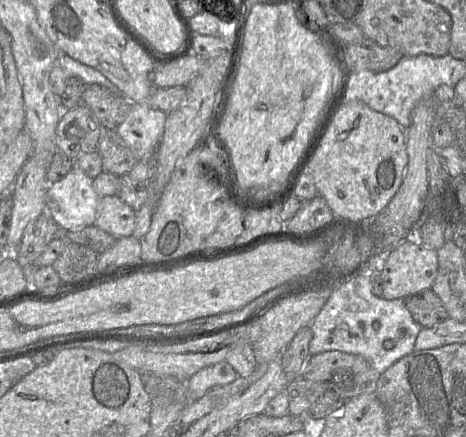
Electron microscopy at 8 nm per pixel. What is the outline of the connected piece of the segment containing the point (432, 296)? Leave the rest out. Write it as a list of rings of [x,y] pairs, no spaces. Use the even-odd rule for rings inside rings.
[[[431,288],[408,296],[404,301],[413,319],[422,327],[433,327],[449,317],[444,303]]]

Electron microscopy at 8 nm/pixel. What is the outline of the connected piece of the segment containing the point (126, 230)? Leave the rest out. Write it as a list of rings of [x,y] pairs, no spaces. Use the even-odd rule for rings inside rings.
[[[117,195],[100,197],[94,226],[115,238],[131,236],[136,224],[136,211]]]

